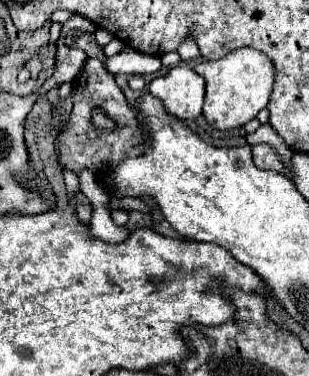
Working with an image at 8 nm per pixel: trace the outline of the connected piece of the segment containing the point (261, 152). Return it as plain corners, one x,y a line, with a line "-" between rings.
253,145
253,163
259,169
271,169
271,171
283,171
283,163
279,155
269,145

